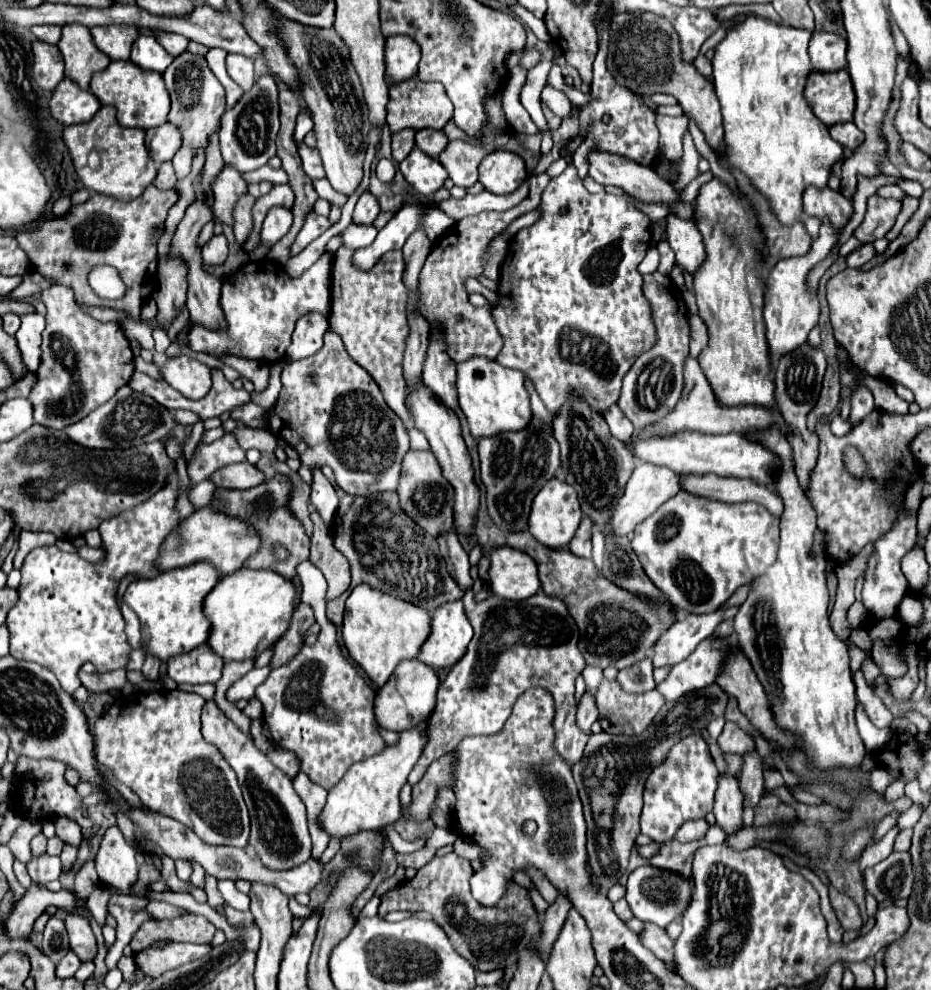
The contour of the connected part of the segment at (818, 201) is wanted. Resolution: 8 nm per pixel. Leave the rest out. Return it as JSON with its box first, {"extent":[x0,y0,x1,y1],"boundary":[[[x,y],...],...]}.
{"extent":[802,187,852,227],"boundary":[[[806,187],[802,193],[804,213],[814,217],[830,217],[836,227],[844,227],[852,215],[852,199],[846,199],[840,191],[826,187]]]}

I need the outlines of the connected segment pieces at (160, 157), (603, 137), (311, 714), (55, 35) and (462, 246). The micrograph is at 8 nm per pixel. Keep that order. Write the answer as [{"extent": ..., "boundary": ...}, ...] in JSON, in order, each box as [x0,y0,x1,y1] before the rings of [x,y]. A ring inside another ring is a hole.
[{"extent":[146,123,182,165],"boundary":[[[164,123],[146,131],[146,145],[150,149],[150,157],[160,165],[164,161],[170,161],[180,149],[182,133],[172,123]]]},{"extent":[572,17,658,179],"boundary":[[[608,17],[608,21],[598,19],[596,27],[598,27],[598,35],[600,35],[600,51],[598,51],[596,61],[594,61],[594,81],[590,85],[592,87],[590,93],[594,95],[594,101],[586,107],[580,107],[580,129],[588,129],[588,125],[590,125],[590,131],[588,131],[586,141],[572,155],[572,163],[578,169],[580,179],[584,179],[588,175],[588,171],[586,171],[586,151],[590,147],[602,147],[602,151],[616,151],[616,153],[630,157],[636,163],[642,163],[642,165],[648,165],[648,167],[654,165],[656,155],[658,155],[658,129],[656,129],[656,123],[654,123],[656,113],[650,107],[646,107],[638,95],[628,91],[626,87],[622,89],[606,69],[610,17]],[[604,113],[610,113],[610,117],[612,117],[610,123],[602,123]]]},{"extent":[258,561,386,789],"boundary":[[[304,561],[298,567],[298,577],[302,581],[301,601],[312,606],[316,622],[322,626],[318,635],[318,641],[314,645],[302,647],[302,651],[286,665],[272,669],[268,679],[258,687],[258,699],[264,705],[264,721],[272,733],[272,739],[278,747],[288,749],[298,755],[302,771],[324,789],[332,789],[334,783],[338,783],[344,773],[354,765],[358,759],[366,759],[370,755],[376,755],[386,747],[384,739],[380,737],[380,725],[374,717],[374,697],[376,687],[370,685],[358,671],[356,665],[342,653],[338,645],[336,627],[326,616],[326,593],[328,585],[324,575],[310,563]]]},{"extent":[32,25,60,43],"boundary":[[[34,25],[32,33],[46,43],[58,43],[60,39],[60,27],[58,25]]]},{"extent":[416,173,548,363],"boundary":[[[546,173],[530,175],[528,185],[530,185],[528,197],[522,199],[516,207],[502,211],[502,213],[490,211],[490,213],[482,213],[482,215],[472,215],[472,217],[458,221],[444,237],[440,237],[440,241],[434,243],[434,247],[420,271],[418,289],[416,289],[418,313],[428,321],[432,331],[440,329],[444,333],[446,351],[448,351],[450,359],[456,363],[466,361],[474,355],[494,359],[502,349],[504,339],[496,329],[490,307],[474,307],[468,301],[464,283],[468,277],[474,277],[474,279],[484,277],[482,261],[490,247],[490,241],[496,239],[516,217],[540,207],[540,195],[542,195],[544,187],[548,185],[548,175]]]}]

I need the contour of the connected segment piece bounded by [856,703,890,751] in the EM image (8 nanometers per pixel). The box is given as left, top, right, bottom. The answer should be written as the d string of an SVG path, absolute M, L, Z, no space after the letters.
M862 703L856 705L856 723L858 723L858 731L860 737L864 741L866 751L874 751L878 747L884 747L890 739L890 729L878 729L872 725L872 721L868 719L868 715L864 713Z

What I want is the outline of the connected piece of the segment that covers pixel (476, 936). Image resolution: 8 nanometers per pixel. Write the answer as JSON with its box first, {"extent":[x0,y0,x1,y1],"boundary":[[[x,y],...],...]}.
{"extent":[378,853,540,971],"boundary":[[[456,853],[434,857],[422,869],[418,869],[412,879],[402,881],[380,897],[378,915],[384,917],[390,911],[428,911],[446,931],[454,949],[478,971],[504,969],[518,961],[518,955],[526,949],[526,945],[540,935],[538,913],[528,891],[520,885],[512,885],[496,907],[482,907],[470,895],[470,869],[470,861]]]}

